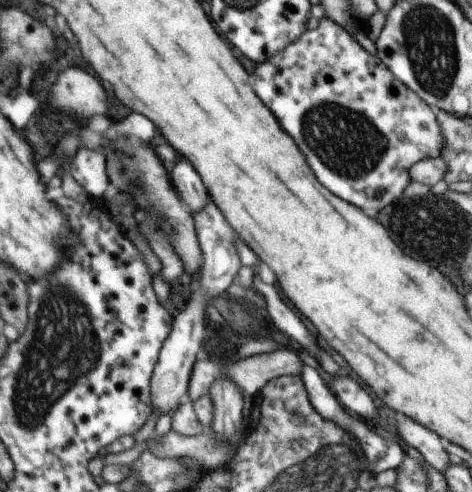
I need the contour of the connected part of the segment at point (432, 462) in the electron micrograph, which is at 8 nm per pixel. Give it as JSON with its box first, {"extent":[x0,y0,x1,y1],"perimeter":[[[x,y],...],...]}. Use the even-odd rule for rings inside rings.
{"extent":[395,420,453,475],"perimeter":[[[405,420],[403,424],[395,424],[397,435],[407,444],[413,446],[423,457],[424,463],[430,471],[440,475],[445,466],[453,461],[451,457],[441,448],[441,440],[429,432],[427,428],[415,424],[413,420]]]}

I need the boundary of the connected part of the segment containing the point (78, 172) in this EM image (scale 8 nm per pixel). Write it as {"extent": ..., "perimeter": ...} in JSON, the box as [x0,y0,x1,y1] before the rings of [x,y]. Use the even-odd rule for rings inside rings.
{"extent":[71,148,109,196],"perimeter":[[[89,148],[78,149],[77,158],[71,164],[71,174],[73,178],[93,196],[101,196],[109,182],[109,174],[107,174],[107,164],[105,158],[101,154],[95,154],[95,150]]]}

